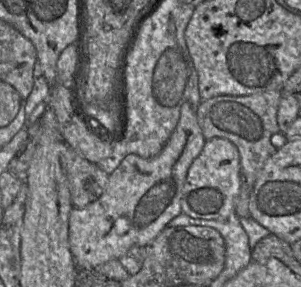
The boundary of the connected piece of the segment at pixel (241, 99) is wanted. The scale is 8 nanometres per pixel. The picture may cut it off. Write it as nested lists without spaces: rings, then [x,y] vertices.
[[[281,91],[245,96],[220,95],[201,101],[196,108],[197,120],[206,140],[226,138],[238,149],[241,189],[235,199],[235,213],[239,217],[249,217],[249,195],[253,184],[265,162],[281,145],[282,133],[277,123],[281,96]]]

